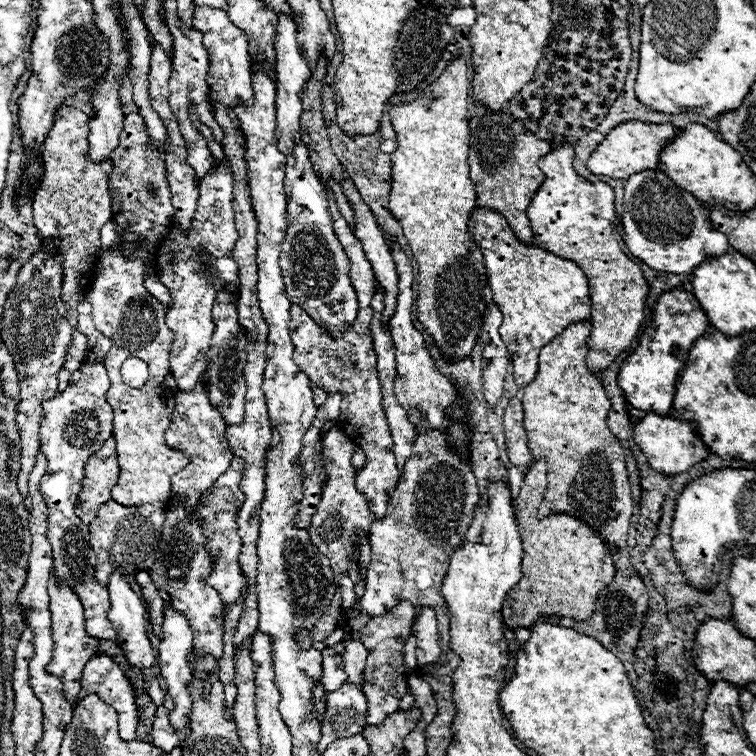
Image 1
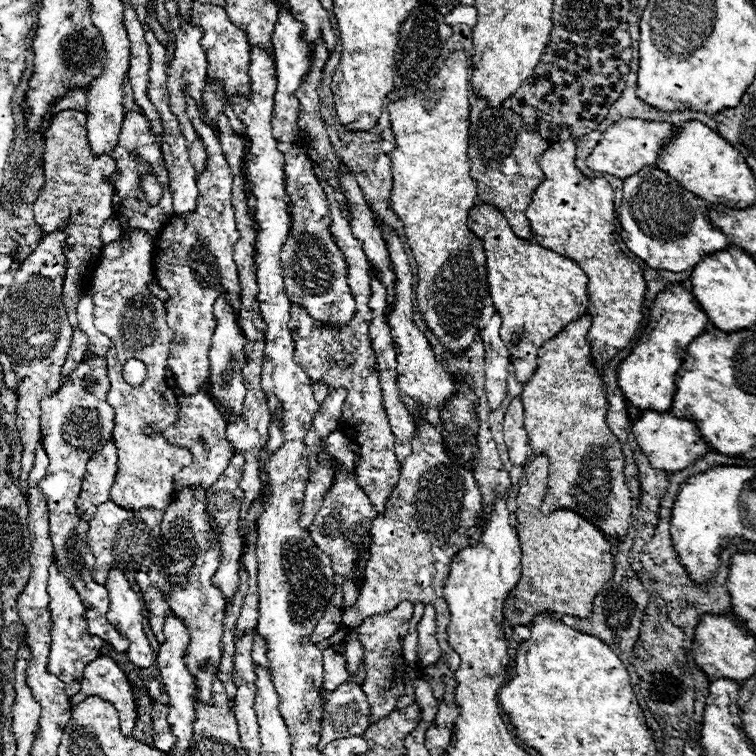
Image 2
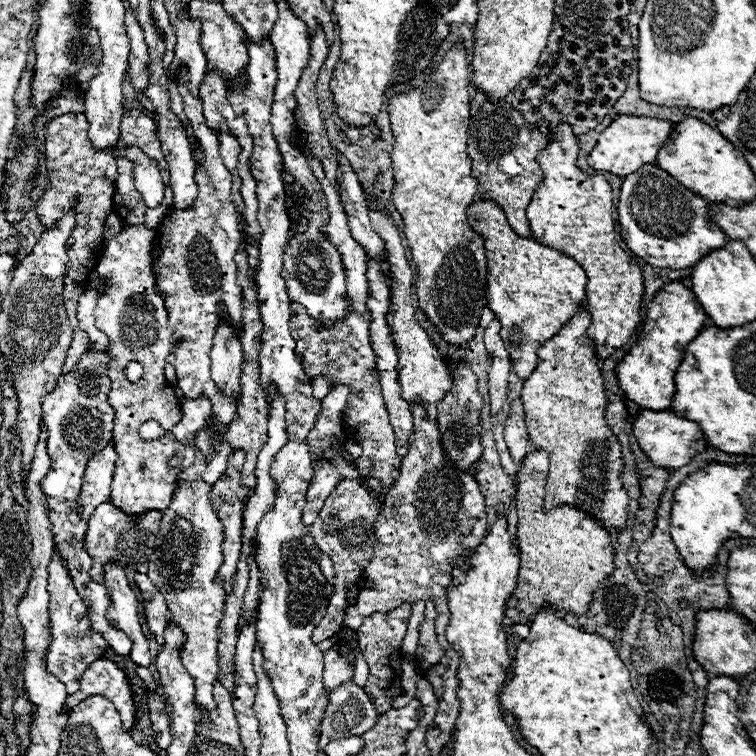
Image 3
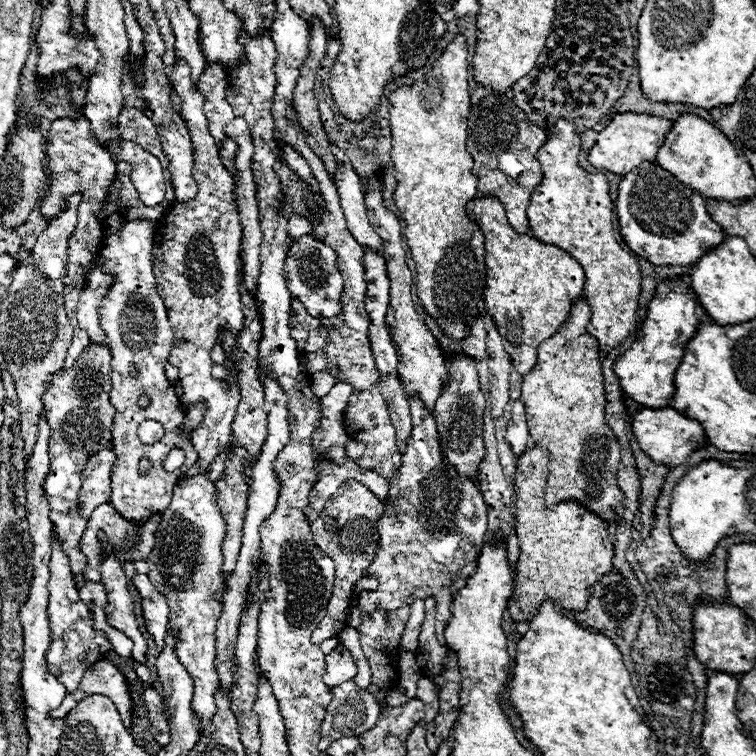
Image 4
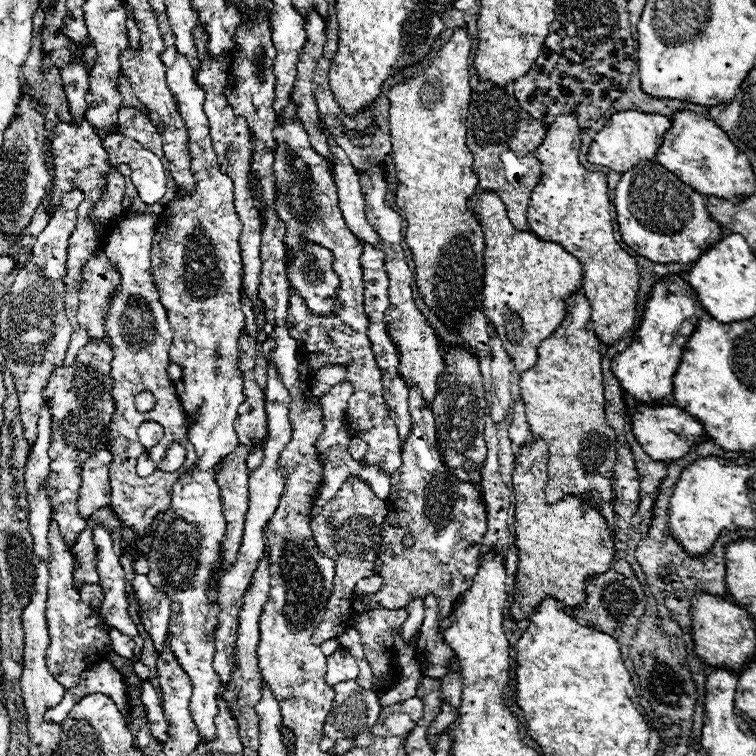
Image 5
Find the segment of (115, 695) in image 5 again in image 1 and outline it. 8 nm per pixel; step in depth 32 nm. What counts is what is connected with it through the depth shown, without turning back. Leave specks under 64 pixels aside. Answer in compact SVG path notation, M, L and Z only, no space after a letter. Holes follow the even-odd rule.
M98 654L88 662L82 676L82 690L78 694L78 702L88 696L96 694L104 702L108 702L118 712L118 730L122 738L136 740L136 726L138 726L138 710L134 700L134 690L120 670L120 666L104 654Z

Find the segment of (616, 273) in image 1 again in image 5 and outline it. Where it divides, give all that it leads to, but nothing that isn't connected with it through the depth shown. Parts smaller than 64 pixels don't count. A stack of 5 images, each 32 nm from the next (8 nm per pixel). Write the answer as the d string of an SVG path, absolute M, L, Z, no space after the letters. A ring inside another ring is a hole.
M560 114L546 130L546 138L536 148L536 158L542 162L542 178L536 184L530 206L530 230L542 240L556 240L568 248L582 264L582 290L592 306L590 326L606 346L620 340L636 318L638 266L636 260L624 252L614 240L608 184L602 172L590 172L578 162L580 154L580 126L576 114Z

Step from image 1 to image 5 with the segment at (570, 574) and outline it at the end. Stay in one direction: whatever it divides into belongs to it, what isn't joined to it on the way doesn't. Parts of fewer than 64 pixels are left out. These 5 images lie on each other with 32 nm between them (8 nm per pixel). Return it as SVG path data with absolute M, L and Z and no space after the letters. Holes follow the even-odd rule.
M534 438L524 444L516 458L514 458L514 472L512 484L516 492L516 546L518 546L518 570L516 570L516 586L514 586L514 600L510 602L510 616L514 620L530 618L536 606L546 598L552 596L564 606L580 606L584 602L584 582L594 574L608 570L612 556L614 556L614 542L612 532L598 508L586 502L578 494L568 494L562 500L548 504L544 486L546 486L546 464L548 464L548 444L542 438Z

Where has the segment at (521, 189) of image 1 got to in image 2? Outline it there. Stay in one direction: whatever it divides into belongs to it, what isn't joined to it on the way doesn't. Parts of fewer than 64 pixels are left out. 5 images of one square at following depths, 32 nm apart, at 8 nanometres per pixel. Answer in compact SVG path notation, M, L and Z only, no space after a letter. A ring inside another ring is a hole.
M470 90L470 130L468 130L468 156L470 174L478 184L478 202L496 204L504 212L512 230L524 240L532 238L526 208L532 200L534 190L544 180L538 166L538 156L548 148L548 140L540 138L538 132L530 130L524 120L508 106L492 108L482 96Z

